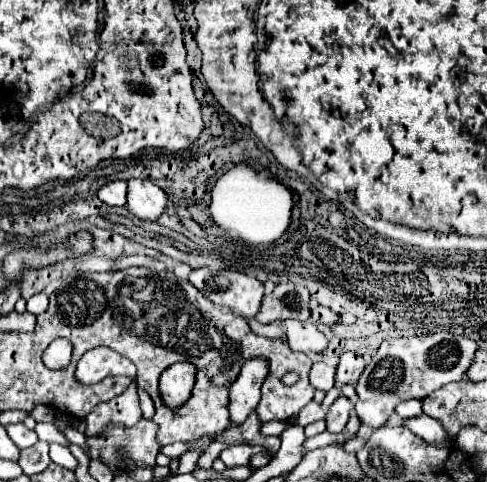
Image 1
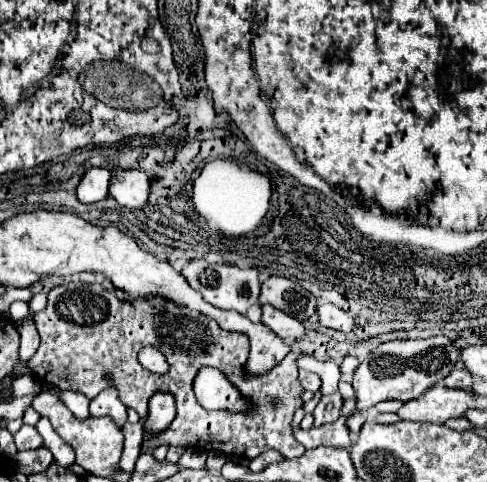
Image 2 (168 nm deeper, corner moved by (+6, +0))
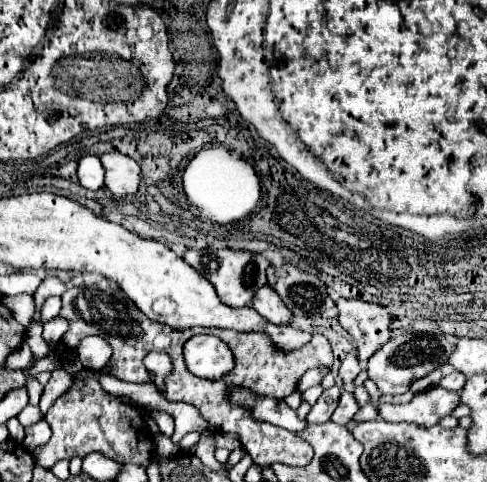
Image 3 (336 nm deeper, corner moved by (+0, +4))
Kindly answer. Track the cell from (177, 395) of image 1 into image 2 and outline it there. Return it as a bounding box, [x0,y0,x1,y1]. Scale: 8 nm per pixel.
[144,393,176,435]

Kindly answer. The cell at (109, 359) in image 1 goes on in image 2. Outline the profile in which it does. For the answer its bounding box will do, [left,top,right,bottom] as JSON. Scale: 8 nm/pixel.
[90,389,126,427]

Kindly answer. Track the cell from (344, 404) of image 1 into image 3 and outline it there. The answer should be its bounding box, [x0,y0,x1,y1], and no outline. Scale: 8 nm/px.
[306,385,340,423]

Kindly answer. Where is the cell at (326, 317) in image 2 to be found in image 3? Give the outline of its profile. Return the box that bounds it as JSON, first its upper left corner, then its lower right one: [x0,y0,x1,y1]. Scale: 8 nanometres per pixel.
[336,299,392,369]

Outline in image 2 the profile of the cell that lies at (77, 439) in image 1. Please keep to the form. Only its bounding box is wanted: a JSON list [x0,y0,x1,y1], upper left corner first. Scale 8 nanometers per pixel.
[14,375,40,397]

